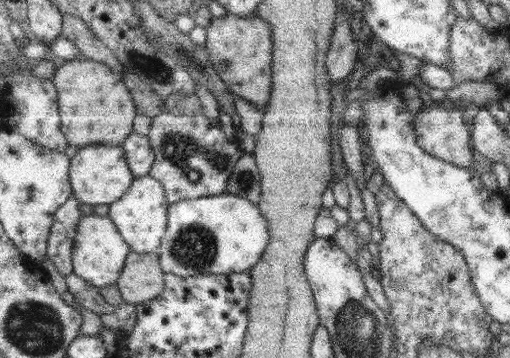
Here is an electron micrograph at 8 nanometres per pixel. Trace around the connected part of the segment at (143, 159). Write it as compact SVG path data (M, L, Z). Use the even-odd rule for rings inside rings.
M133 132L122 145L135 176L149 175L156 160L148 136Z

